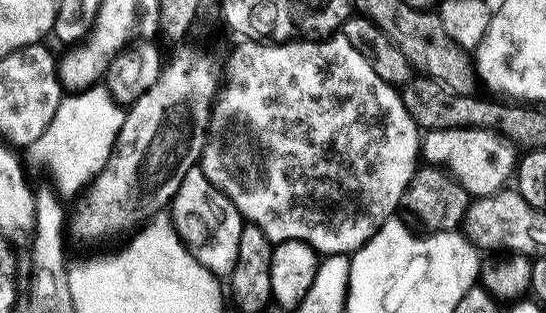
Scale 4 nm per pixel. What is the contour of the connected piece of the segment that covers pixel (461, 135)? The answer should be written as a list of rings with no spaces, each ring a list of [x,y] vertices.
[[[426,130],[419,142],[419,154],[428,165],[451,174],[470,196],[494,193],[514,177],[519,161],[513,143],[505,141],[492,130]]]

